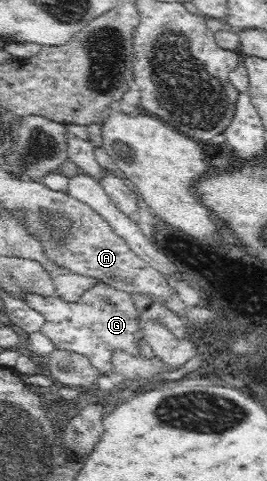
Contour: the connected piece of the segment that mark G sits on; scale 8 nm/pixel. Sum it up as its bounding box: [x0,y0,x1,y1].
[24,281,144,375]

